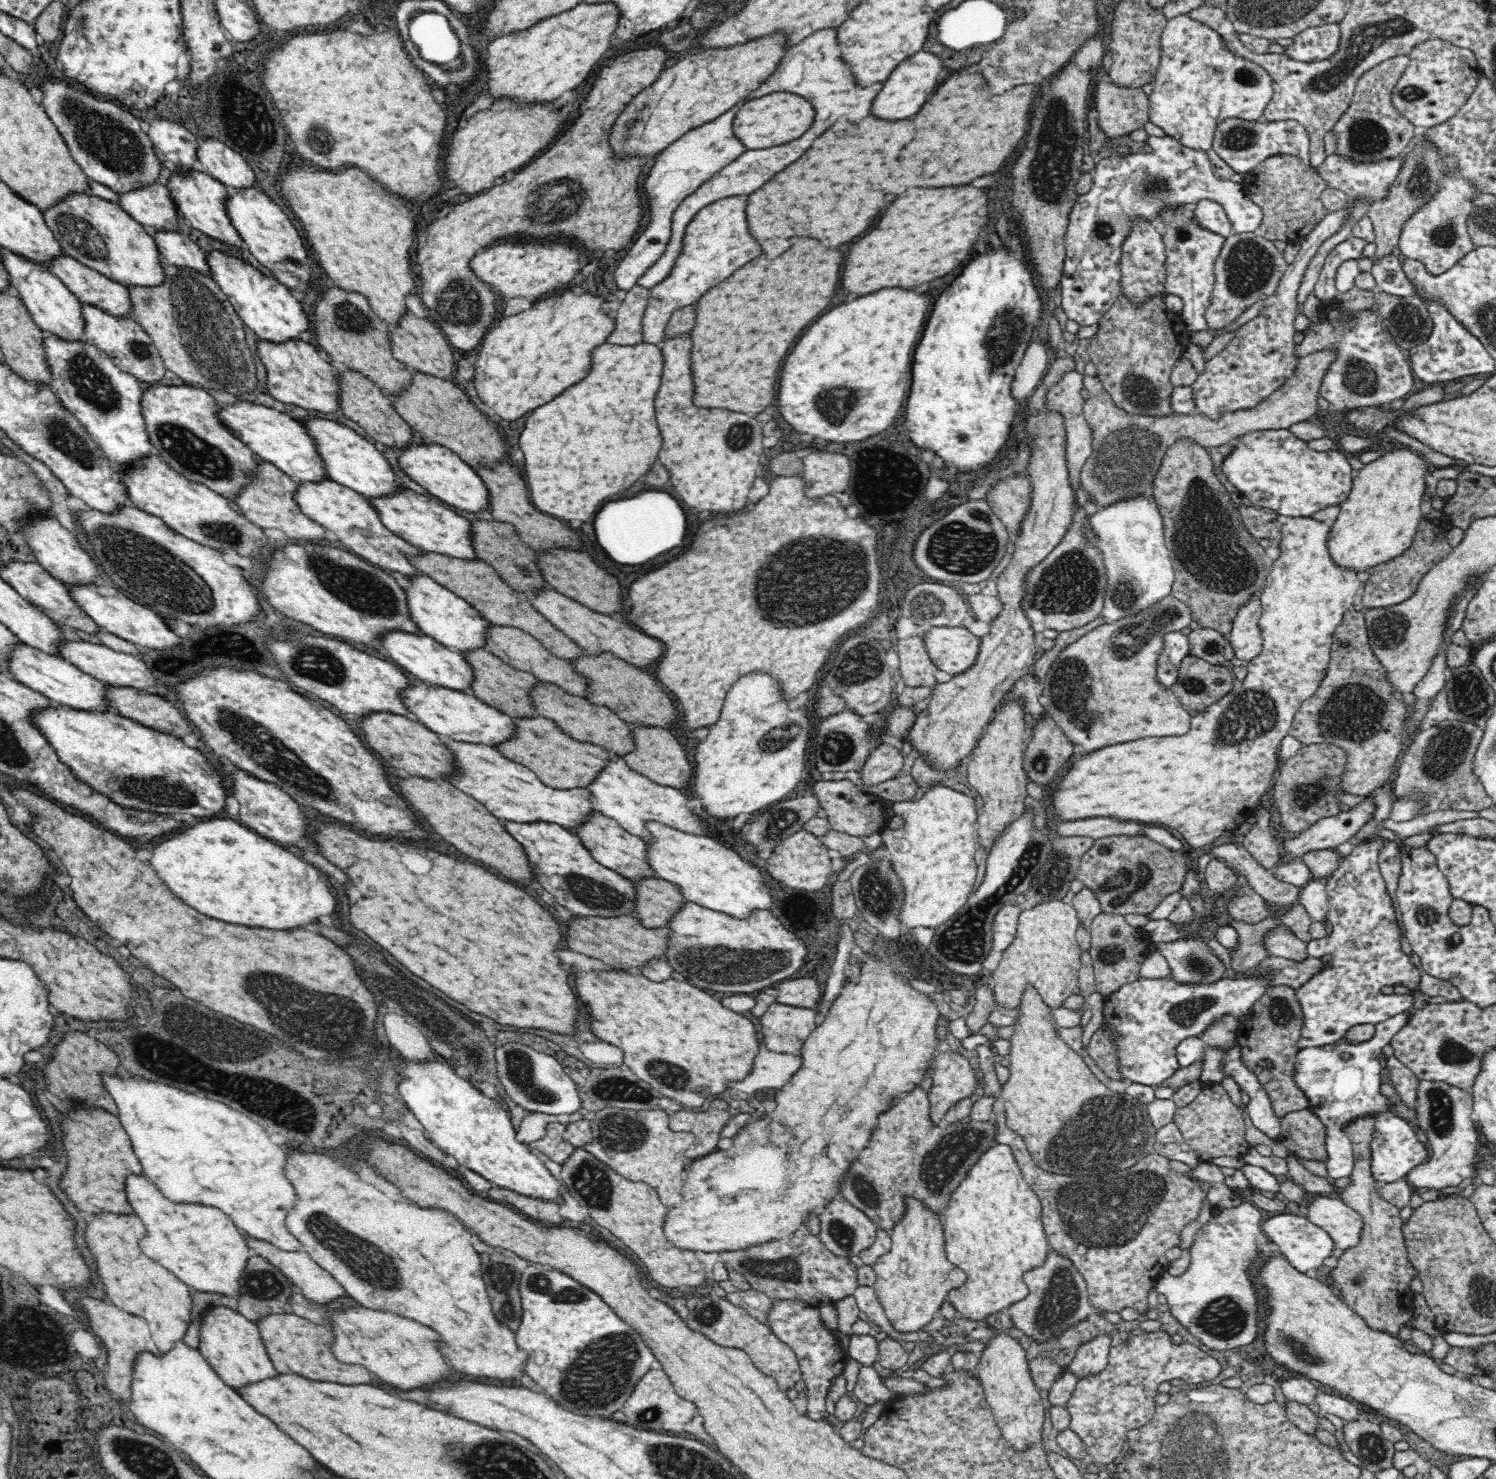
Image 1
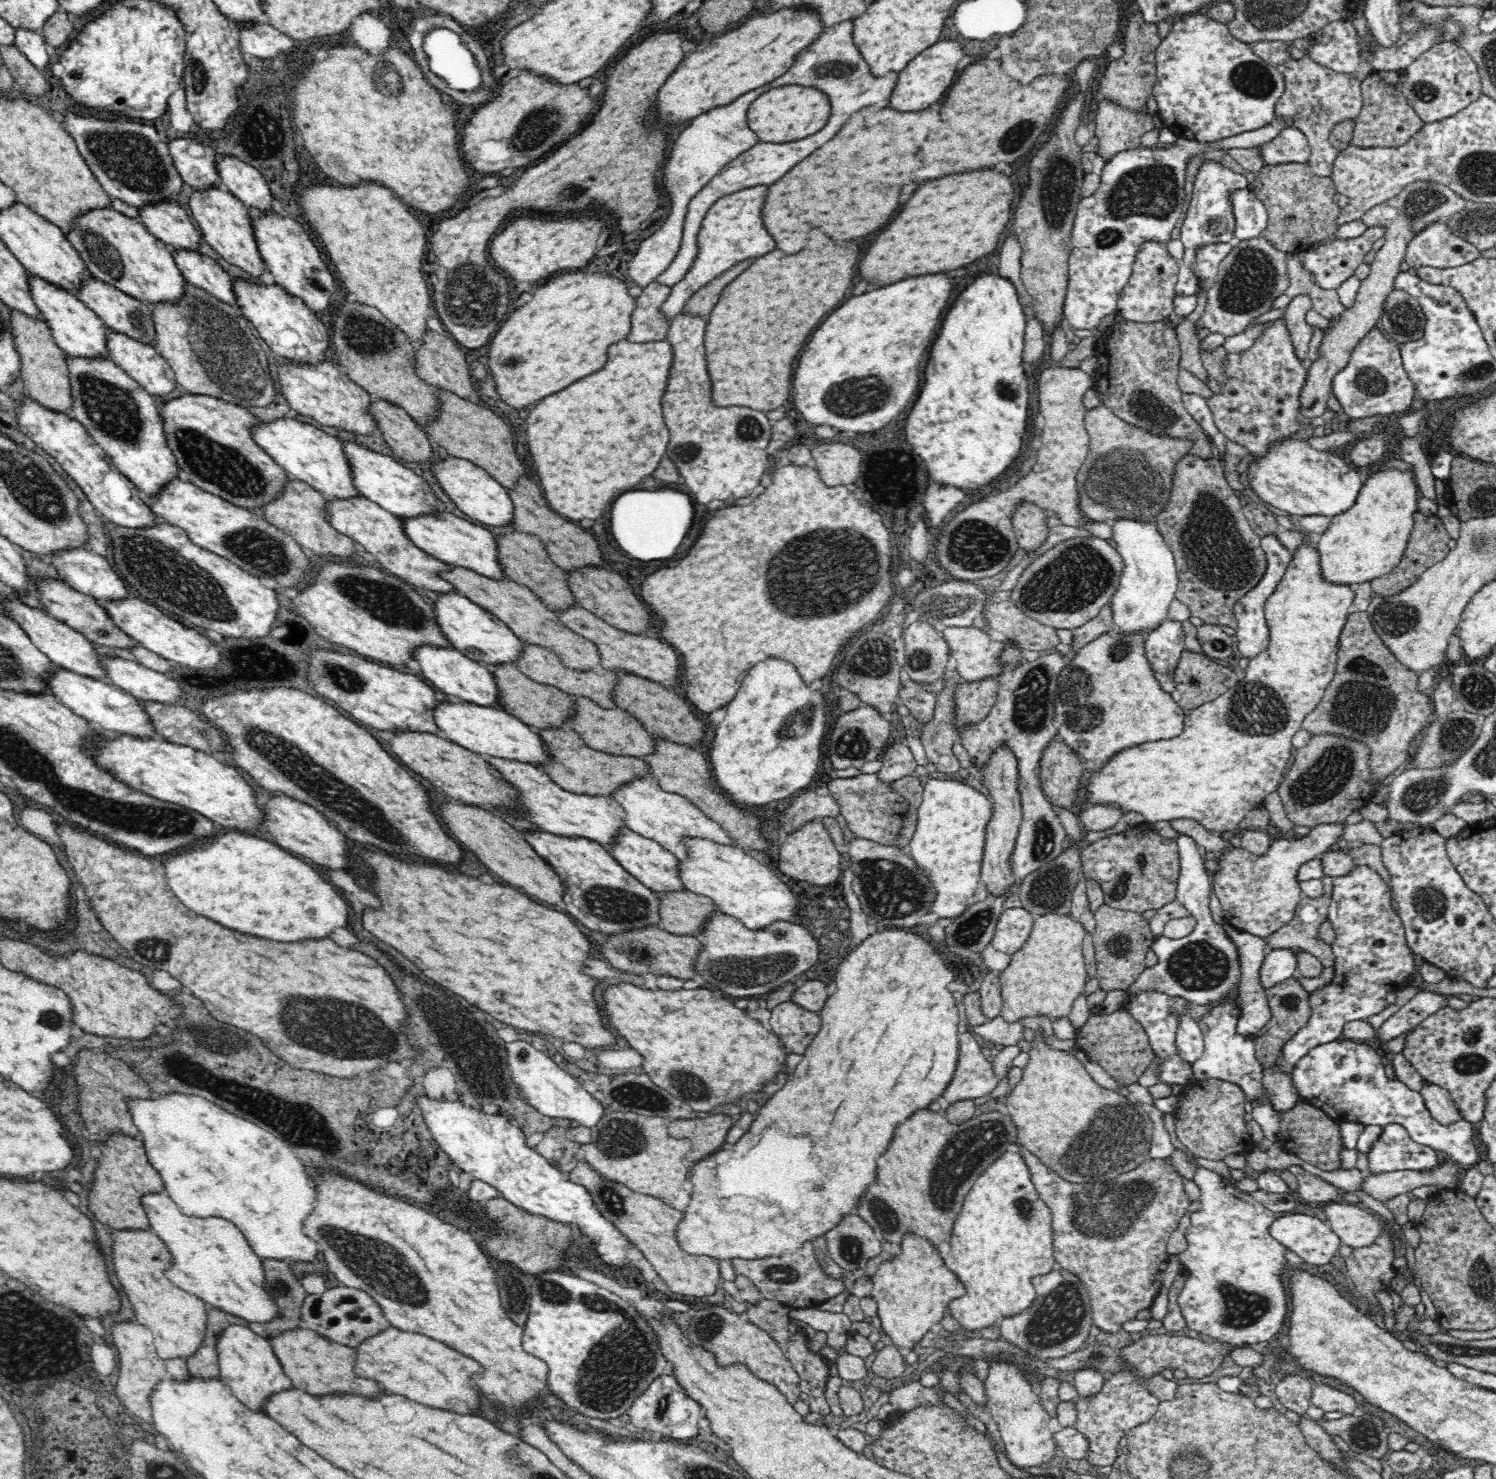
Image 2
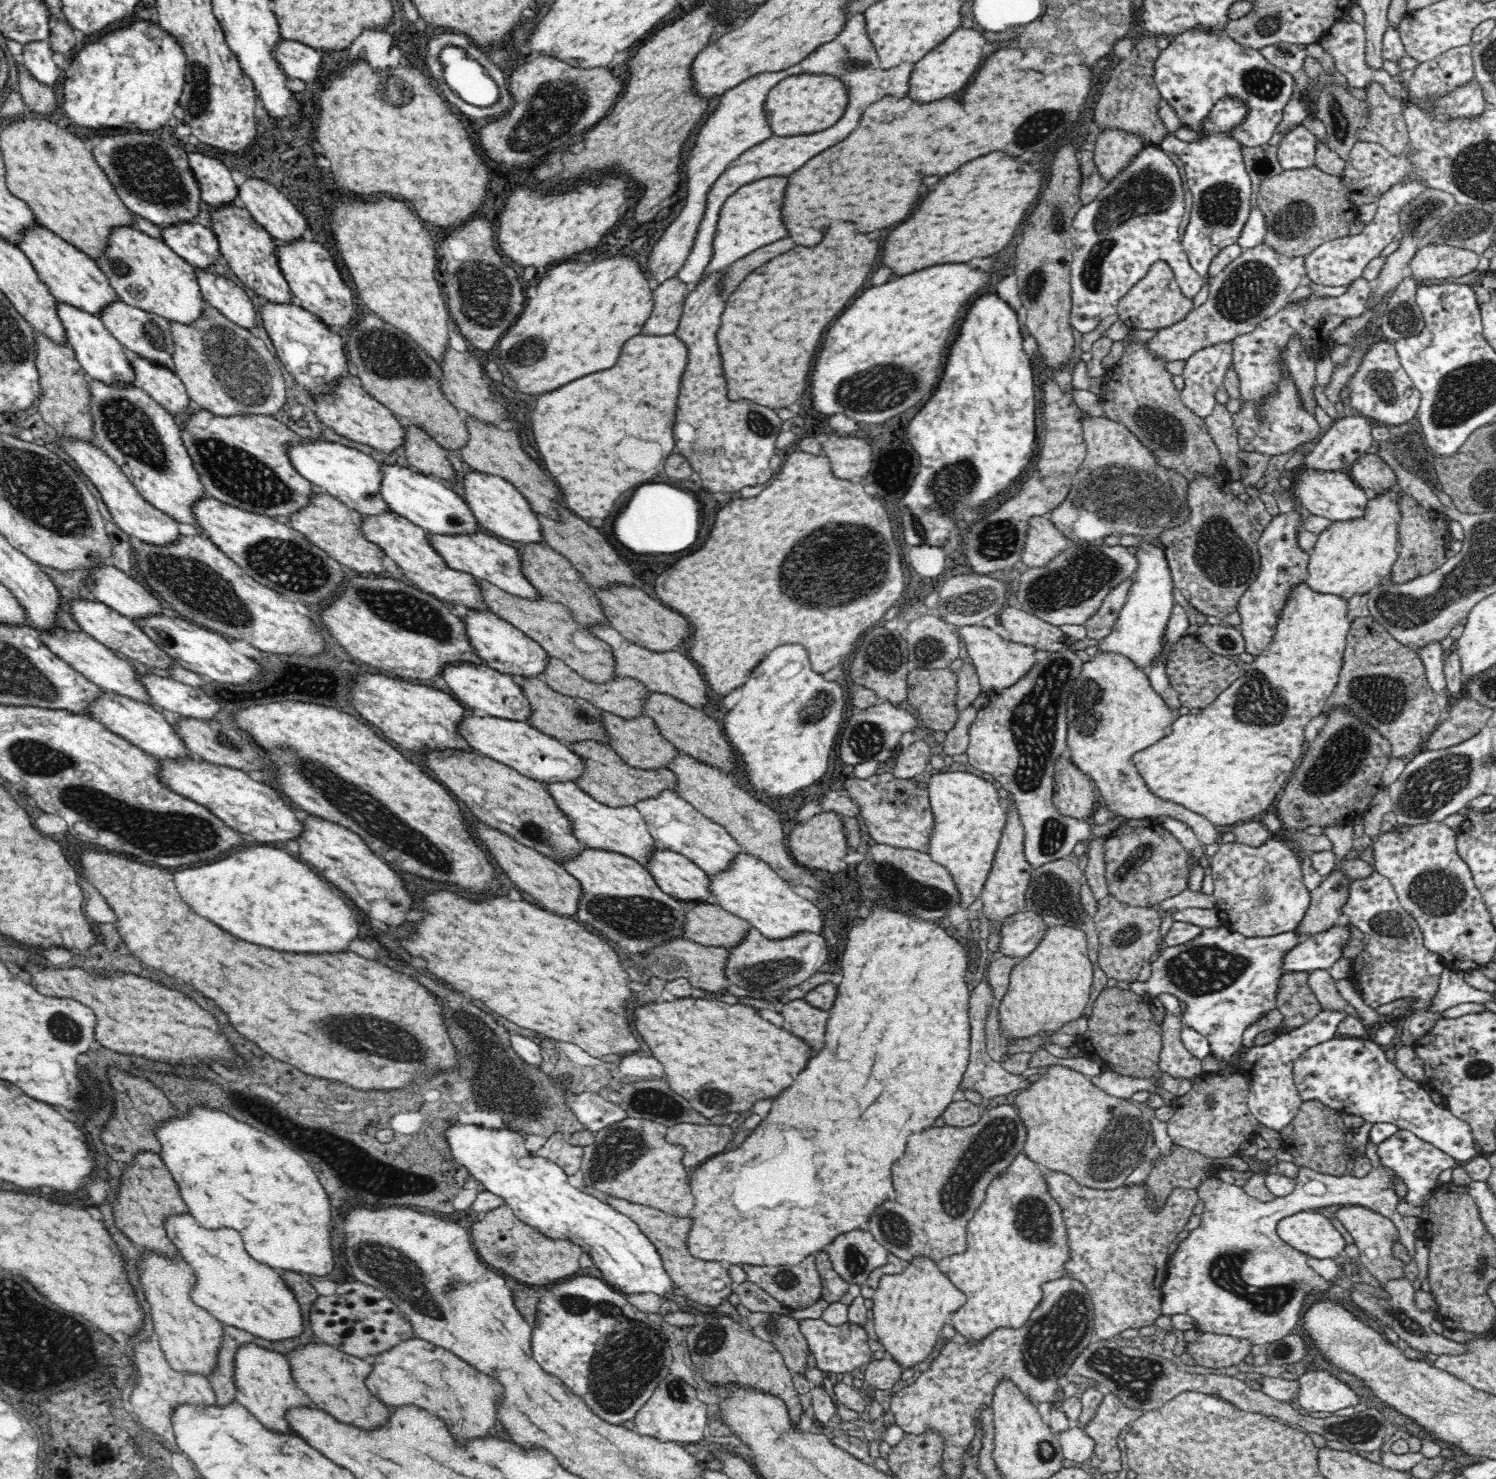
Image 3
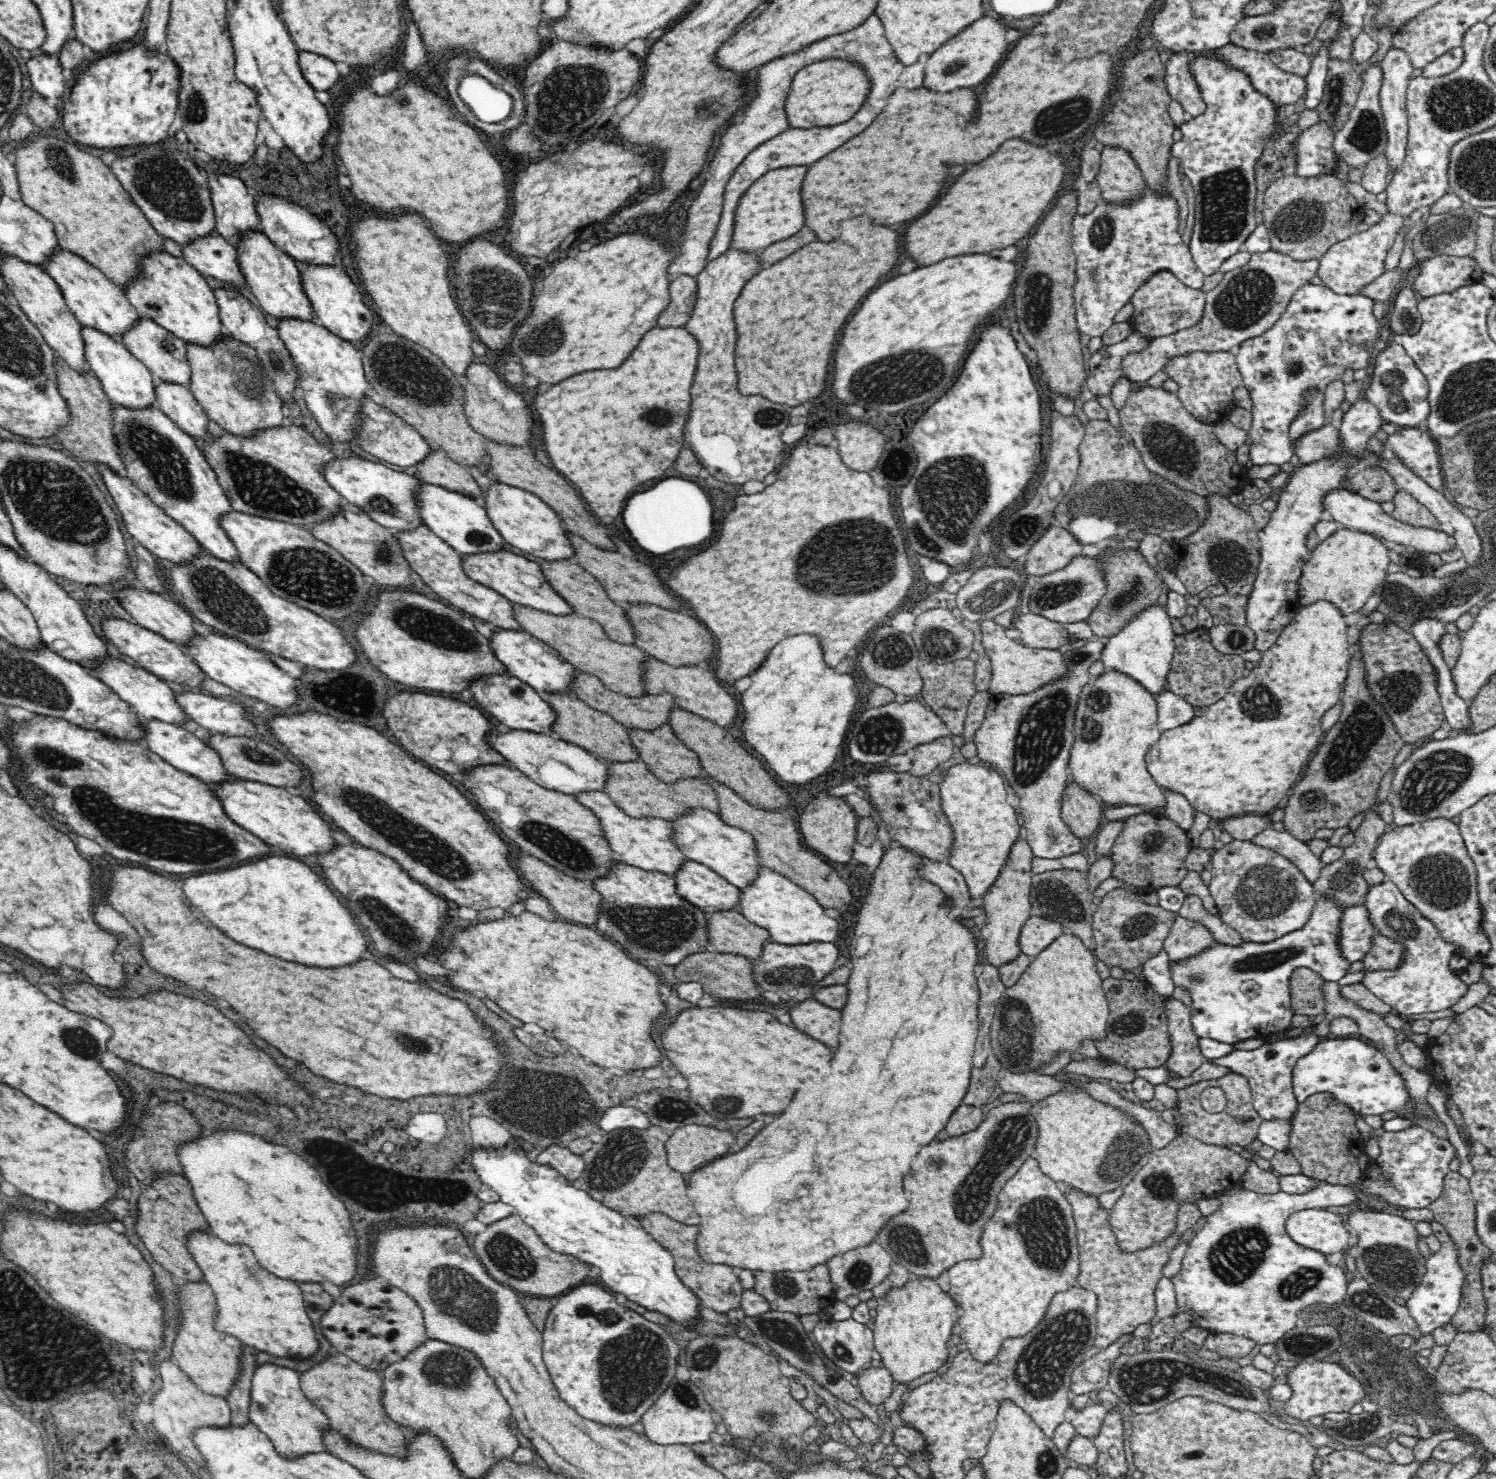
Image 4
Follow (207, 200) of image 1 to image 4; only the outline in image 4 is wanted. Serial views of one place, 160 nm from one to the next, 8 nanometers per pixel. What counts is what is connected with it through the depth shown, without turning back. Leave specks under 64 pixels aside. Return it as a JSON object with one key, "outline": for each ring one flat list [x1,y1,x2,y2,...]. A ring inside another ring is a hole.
{"outline":[[261,229,247,231,242,234,238,245,234,245,237,253,240,273,249,286,258,305,264,312,278,318,299,318,315,320,313,309,300,281,301,273,298,262,277,248]]}

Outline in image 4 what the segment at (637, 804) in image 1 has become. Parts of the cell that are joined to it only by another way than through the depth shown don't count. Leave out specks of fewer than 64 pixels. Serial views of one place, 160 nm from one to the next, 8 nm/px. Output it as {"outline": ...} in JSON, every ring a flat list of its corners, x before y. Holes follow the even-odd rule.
{"outline":[[699,806,684,810,674,820,666,821,670,821,670,829,672,829,670,837,685,859,705,864,738,888,746,888,748,884,752,884,752,880,758,874,760,861,757,856,757,844,754,843,750,833,724,823,718,814]]}

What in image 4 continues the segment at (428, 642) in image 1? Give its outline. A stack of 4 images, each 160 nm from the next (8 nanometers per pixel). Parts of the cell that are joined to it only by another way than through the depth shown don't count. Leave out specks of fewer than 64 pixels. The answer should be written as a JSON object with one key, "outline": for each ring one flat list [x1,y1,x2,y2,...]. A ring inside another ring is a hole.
{"outline":[[488,674,484,678,476,678,466,688,471,693,476,704,482,712,488,712,498,722,502,722,508,728,520,728,520,731,532,731,550,733,551,725,557,720,554,709,542,699,540,693,529,684,522,682,510,674]]}

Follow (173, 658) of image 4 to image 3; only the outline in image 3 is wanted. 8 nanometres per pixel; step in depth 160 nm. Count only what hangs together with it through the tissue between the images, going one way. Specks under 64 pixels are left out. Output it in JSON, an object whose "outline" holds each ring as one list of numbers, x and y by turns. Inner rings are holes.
{"outline":[[74,598,69,604,69,613,80,630,89,634,94,640,106,645,113,651,118,650,129,658,139,660,146,667,168,668,170,664,175,662,170,655,158,648,158,645,154,644,154,641,150,640,150,637,132,619,116,612,104,603,87,598]]}

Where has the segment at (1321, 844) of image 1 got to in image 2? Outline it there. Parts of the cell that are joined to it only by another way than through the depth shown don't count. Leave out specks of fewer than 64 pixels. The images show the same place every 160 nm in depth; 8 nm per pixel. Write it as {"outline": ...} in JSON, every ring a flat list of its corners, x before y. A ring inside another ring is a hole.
{"outline":[[1346,821,1324,822,1324,824,1318,824,1318,826,1310,828,1308,834,1301,838,1291,840,1278,839,1273,841,1270,850,1266,852,1266,856,1255,856,1243,847,1229,847,1226,854,1218,855,1217,860,1220,862,1220,868,1213,876,1212,888,1219,899,1221,909,1224,911,1225,922,1257,937,1268,936,1268,934,1276,932,1278,928,1282,928,1284,924,1290,922,1294,916,1298,902,1300,902,1303,897,1298,879,1296,879,1298,868,1300,868,1302,864,1319,858,1327,851,1330,851,1330,848,1342,839,1346,825]]}

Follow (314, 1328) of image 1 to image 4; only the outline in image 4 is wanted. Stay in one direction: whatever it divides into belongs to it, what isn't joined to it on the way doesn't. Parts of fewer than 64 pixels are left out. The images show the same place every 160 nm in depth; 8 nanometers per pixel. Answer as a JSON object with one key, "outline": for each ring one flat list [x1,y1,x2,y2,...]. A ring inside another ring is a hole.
{"outline":[[334,1352,324,1360,318,1360,308,1370,302,1370,299,1375,302,1392,312,1404,322,1408,336,1432,348,1436,348,1440,372,1452,406,1456,406,1438,402,1434,402,1428,388,1418,380,1402,381,1371,362,1366,349,1356]]}

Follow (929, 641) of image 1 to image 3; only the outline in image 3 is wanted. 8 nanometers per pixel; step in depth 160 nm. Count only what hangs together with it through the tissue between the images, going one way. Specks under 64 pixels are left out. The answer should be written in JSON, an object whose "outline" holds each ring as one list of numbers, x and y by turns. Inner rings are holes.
{"outline":[[982,624,956,627,954,630,956,630,956,635,958,635,961,645,964,646,968,654,966,662,974,667,974,671,978,675,978,682,982,691,989,692,992,689,1012,686,1036,662,1032,657,1036,648,1030,647,1030,650,1026,650,1027,646,1012,641,1008,642,1007,639,1000,637,992,629,983,627]]}

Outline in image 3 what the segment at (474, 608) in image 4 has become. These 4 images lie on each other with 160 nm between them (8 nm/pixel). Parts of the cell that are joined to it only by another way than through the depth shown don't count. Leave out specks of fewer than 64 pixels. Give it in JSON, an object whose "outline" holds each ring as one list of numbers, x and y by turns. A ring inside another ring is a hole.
{"outline":[[390,510,380,515,361,514,361,518,362,524,358,529,364,535,364,539,378,545,384,554,396,563,404,576,414,583,414,586,445,603,460,600,467,608,489,610,487,604,482,601,482,593,480,587,476,585,475,576,450,568,426,541,426,530]]}

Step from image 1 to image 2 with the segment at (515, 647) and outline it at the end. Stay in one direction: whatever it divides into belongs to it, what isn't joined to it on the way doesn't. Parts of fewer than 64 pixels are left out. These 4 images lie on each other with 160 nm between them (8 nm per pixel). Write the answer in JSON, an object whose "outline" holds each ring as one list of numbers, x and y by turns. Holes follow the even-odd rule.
{"outline":[[522,640,522,652,518,656,518,660,514,660,514,664,520,669,520,672,530,677,532,680,540,684,548,684,567,692,569,695,580,695,588,697,602,708,614,708,614,700,612,700,612,690,616,684,615,671,606,672,606,674,596,674,592,671,574,670,563,665,563,662,548,648,530,644]]}

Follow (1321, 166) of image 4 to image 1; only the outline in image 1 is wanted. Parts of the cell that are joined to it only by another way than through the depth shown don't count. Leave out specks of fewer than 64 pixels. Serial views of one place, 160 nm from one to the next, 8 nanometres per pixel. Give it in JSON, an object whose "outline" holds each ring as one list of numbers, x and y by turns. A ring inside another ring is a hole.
{"outline":[[1230,116,1218,122,1212,134,1212,149,1230,166,1234,173,1247,174,1254,166,1264,162,1274,154,1290,154,1302,159,1306,166,1310,166,1310,147,1307,130,1296,120,1266,120,1261,117,1256,122]]}

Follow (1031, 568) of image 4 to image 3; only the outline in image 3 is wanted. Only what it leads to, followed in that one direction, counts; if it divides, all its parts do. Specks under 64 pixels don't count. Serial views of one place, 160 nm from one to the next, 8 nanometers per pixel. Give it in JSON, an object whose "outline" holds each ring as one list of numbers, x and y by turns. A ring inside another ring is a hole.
{"outline":[[1034,516,1028,521,1021,560,1028,566,1044,566,1070,542,1070,538,1066,538,1048,516]]}

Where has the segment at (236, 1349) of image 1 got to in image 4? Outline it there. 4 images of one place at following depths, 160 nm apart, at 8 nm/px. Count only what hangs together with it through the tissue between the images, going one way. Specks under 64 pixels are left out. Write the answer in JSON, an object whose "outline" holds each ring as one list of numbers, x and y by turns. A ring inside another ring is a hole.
{"outline":[[254,1362,254,1372,250,1380,248,1416,249,1420,273,1442,275,1449,282,1456,326,1452,320,1436,328,1426,328,1417,307,1399,300,1386,299,1372,293,1368,271,1362,262,1364]]}

